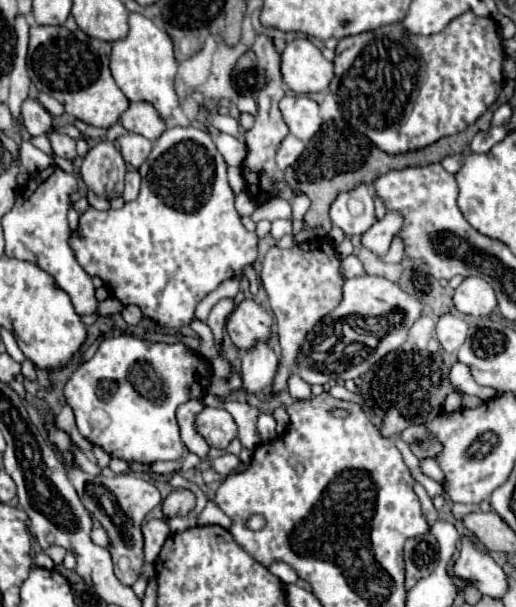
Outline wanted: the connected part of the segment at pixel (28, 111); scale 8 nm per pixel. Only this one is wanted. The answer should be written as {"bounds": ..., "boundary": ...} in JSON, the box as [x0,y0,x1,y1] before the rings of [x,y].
{"bounds":[22,97,52,137],"boundary":[[[28,97],[28,99],[22,103],[22,123],[24,123],[26,131],[28,131],[32,137],[38,137],[38,135],[44,135],[44,133],[52,127],[52,117],[50,117],[50,113],[42,107],[42,103],[40,103],[38,99]]]}

